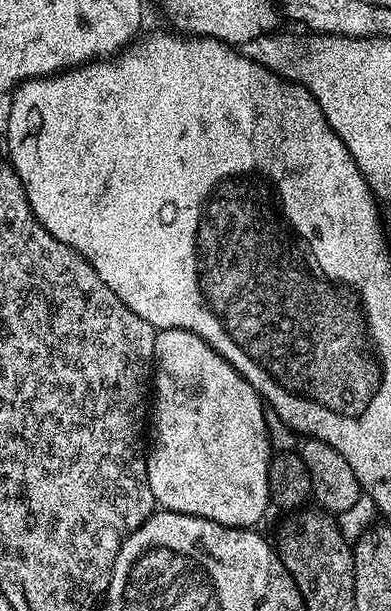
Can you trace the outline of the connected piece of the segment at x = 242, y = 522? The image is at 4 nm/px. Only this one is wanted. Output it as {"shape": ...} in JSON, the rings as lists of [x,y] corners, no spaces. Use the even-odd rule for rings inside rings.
{"shape":[[[186,329],[160,330],[155,339],[153,359],[155,362],[155,372],[151,378],[151,385],[155,392],[151,397],[151,448],[147,453],[147,483],[151,487],[151,495],[153,496],[154,502],[156,502],[162,510],[170,513],[186,513],[187,515],[195,515],[196,517],[202,517],[203,519],[214,521],[220,525],[230,525],[233,529],[248,529],[250,527],[260,526],[260,521],[265,517],[265,508],[270,508],[271,505],[271,498],[269,496],[269,459],[271,456],[271,448],[269,449],[269,429],[265,426],[265,413],[267,417],[267,409],[261,400],[261,396],[251,387],[251,383],[247,383],[247,379],[243,379],[243,375],[239,375],[239,371],[235,371],[235,367],[231,367],[231,363],[227,363],[227,359],[223,359],[223,355],[219,355],[210,345],[208,345],[207,342],[203,339],[199,339],[199,335],[195,335]]]}

